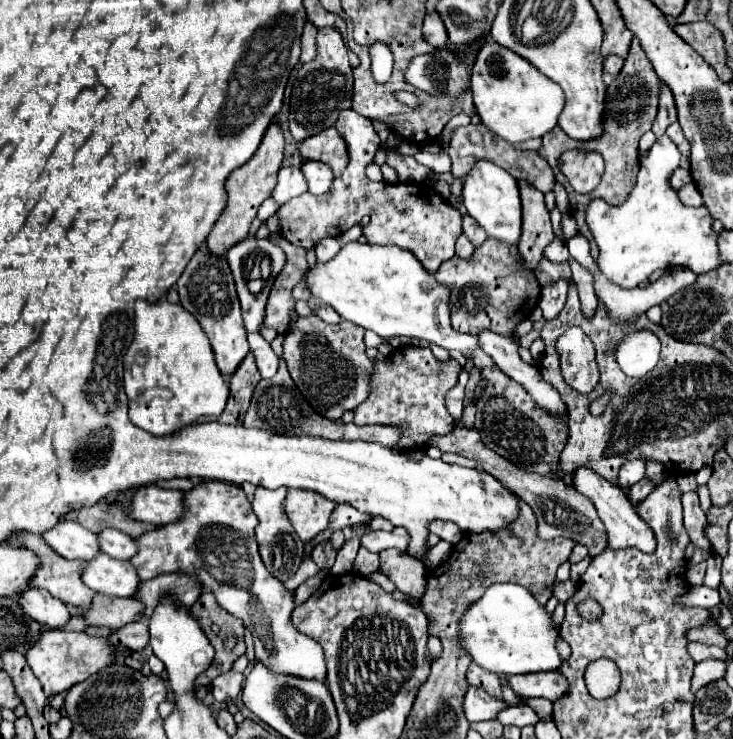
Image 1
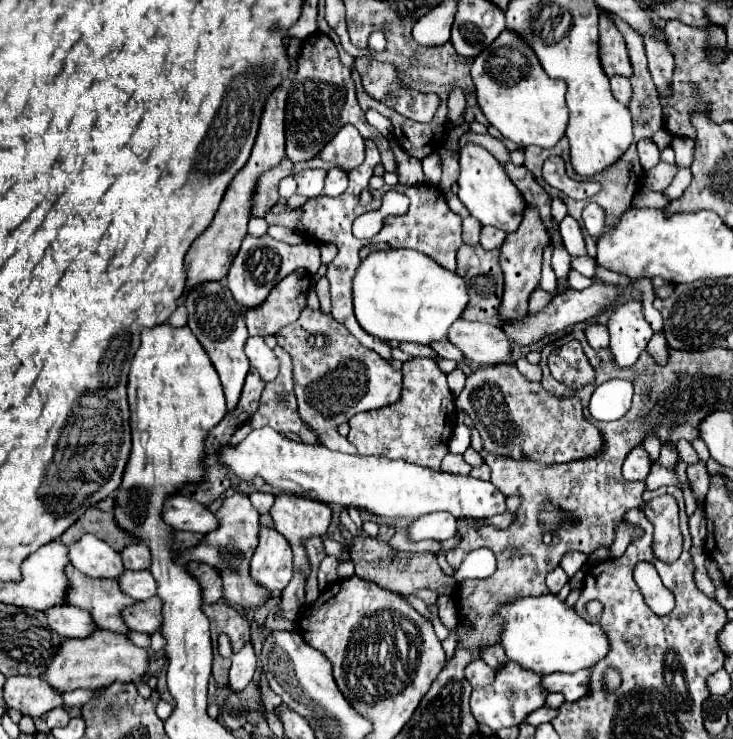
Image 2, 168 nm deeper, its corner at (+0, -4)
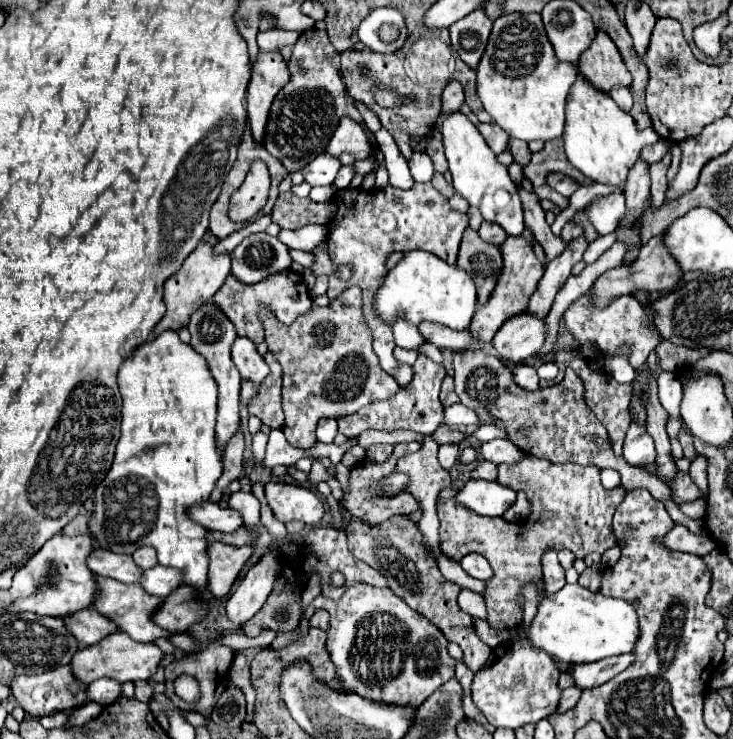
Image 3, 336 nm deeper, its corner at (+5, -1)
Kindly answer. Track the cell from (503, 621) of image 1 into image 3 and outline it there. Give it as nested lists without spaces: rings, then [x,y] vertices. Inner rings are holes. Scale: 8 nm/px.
[[[574,583],[560,589],[560,593],[546,595],[528,631],[522,627],[512,629],[512,639],[522,639],[522,637],[530,639],[532,645],[544,649],[548,655],[564,663],[578,665],[632,653],[640,637],[640,625],[636,609],[628,605],[624,599],[606,597],[600,591],[594,593],[582,587],[580,583]]]

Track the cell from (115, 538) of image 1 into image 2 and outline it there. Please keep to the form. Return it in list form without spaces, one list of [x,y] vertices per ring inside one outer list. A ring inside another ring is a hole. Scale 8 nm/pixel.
[[[129,544],[121,550],[123,566],[127,570],[145,570],[151,566],[151,552],[145,544]]]

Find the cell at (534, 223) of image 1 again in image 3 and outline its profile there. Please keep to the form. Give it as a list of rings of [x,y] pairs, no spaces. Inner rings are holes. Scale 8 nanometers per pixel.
[[[524,231],[520,237],[508,237],[506,243],[502,245],[504,267],[502,267],[502,273],[498,277],[496,289],[490,295],[490,301],[486,305],[478,305],[476,317],[472,319],[472,325],[470,325],[470,335],[476,337],[478,341],[490,343],[504,321],[526,313],[530,295],[536,291],[536,287],[538,287],[538,283],[540,283],[540,279],[544,275],[544,265],[536,259],[536,255],[532,251],[532,239],[534,237]]]

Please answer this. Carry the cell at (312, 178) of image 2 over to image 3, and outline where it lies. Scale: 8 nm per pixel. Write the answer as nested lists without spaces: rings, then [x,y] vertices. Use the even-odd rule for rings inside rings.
[[[322,153],[312,163],[308,163],[302,173],[304,173],[306,183],[310,183],[312,187],[316,187],[316,185],[332,185],[340,167],[342,167],[342,163],[340,163],[338,157]]]

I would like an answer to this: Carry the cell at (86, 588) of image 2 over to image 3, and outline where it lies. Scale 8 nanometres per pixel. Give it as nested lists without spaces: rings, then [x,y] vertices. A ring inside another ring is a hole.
[[[96,577],[98,581],[98,587],[100,587],[100,595],[96,597],[94,605],[104,617],[116,621],[118,629],[128,633],[132,639],[140,641],[140,643],[154,643],[156,639],[160,637],[172,637],[174,631],[168,631],[168,629],[160,629],[154,621],[152,621],[152,615],[160,609],[160,605],[164,603],[162,597],[154,597],[154,595],[148,595],[142,585],[126,585],[126,583],[120,583],[120,581],[112,581],[112,579],[106,579],[106,577]]]

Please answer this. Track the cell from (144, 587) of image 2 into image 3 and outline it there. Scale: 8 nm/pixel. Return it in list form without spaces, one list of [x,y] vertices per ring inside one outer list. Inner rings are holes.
[[[156,565],[156,567],[144,571],[144,577],[140,579],[140,585],[156,597],[168,597],[172,591],[176,591],[180,585],[184,585],[184,577],[174,567]]]

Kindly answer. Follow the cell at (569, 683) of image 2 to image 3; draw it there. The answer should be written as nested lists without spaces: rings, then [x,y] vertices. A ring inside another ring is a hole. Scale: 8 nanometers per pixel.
[[[636,655],[608,657],[604,661],[596,661],[596,663],[574,665],[570,669],[570,675],[574,675],[576,685],[580,685],[582,689],[592,689],[592,687],[598,687],[598,685],[610,681],[612,677],[616,677],[618,673],[622,673],[634,661],[636,661]]]

